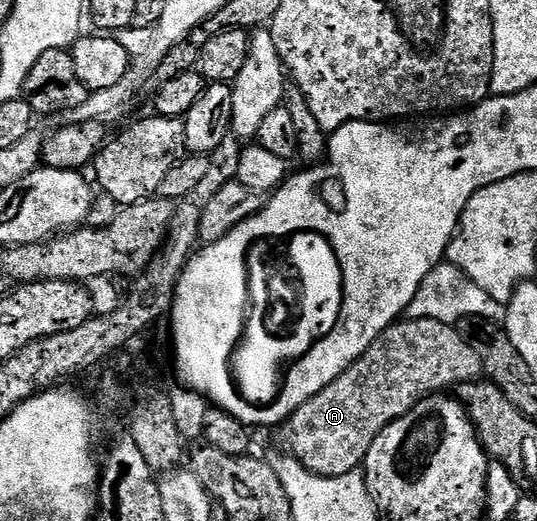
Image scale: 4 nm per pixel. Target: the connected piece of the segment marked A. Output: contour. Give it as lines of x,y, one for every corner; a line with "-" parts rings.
410,319
392,323
390,327
384,331
378,339
373,342
366,351
359,356
350,367
340,375
338,379
329,387
324,387
319,393
315,393
315,397
308,399
294,415
290,415
280,428
281,439
285,442
284,450
288,454
298,459
308,471
316,475
326,475
327,477
339,477
343,473
351,473
358,470
364,464
367,453
371,449
371,445
375,441
375,437
379,437
379,433
387,425
391,425
391,421
395,421
399,417
403,417
403,413
407,413
412,407
425,399
429,395
435,395
444,392
446,389
456,388
459,383
470,383
472,379
482,378
481,358
479,353
475,353
475,349
471,349
471,345
467,345
467,341
463,341
463,337
457,331
456,326
452,323
440,323
439,321
431,321
430,319

